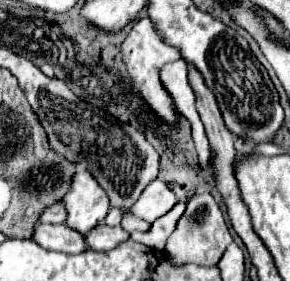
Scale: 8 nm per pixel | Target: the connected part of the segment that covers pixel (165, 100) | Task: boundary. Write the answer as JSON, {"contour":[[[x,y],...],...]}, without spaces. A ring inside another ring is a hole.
{"contour":[[[142,17],[140,21],[134,23],[134,27],[130,29],[128,37],[124,39],[122,47],[120,47],[120,55],[122,55],[122,63],[132,79],[132,85],[136,87],[136,91],[140,93],[140,97],[146,101],[146,105],[150,107],[152,113],[156,113],[166,125],[174,127],[178,125],[178,109],[176,109],[176,103],[172,99],[172,95],[168,93],[168,89],[162,85],[160,81],[160,69],[174,61],[174,59],[180,59],[178,51],[174,51],[174,47],[162,43],[162,39],[158,39],[158,35],[154,35],[154,29],[152,29],[152,23],[148,17]]]}

